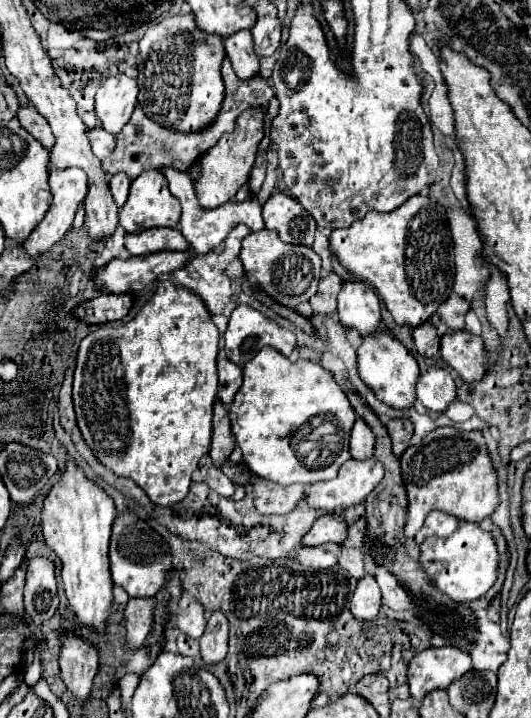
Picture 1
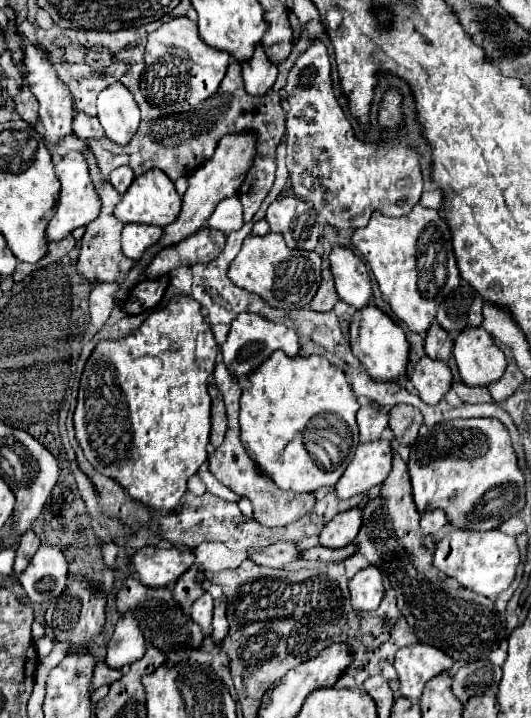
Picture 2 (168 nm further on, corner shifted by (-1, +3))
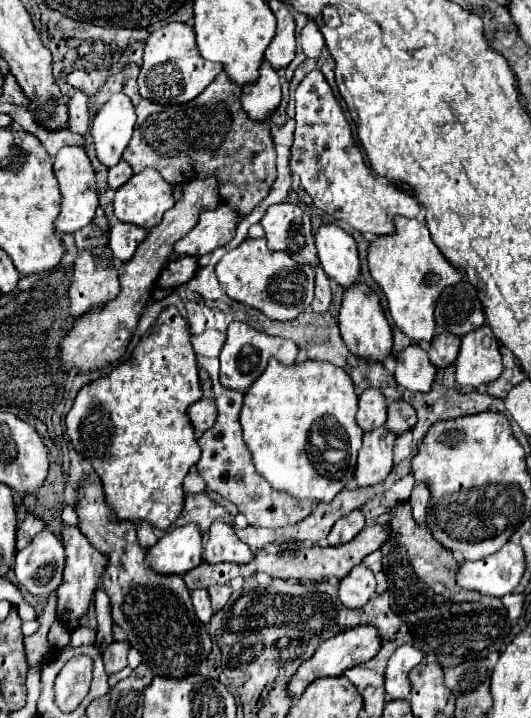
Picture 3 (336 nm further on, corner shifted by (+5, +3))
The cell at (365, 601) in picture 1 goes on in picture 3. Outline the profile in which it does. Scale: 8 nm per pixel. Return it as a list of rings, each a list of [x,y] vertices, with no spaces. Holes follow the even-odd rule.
[[[358,564],[350,570],[348,576],[344,576],[340,580],[340,588],[338,588],[338,600],[346,606],[346,608],[362,608],[370,596],[375,594],[376,579],[372,570],[366,568],[364,564]]]

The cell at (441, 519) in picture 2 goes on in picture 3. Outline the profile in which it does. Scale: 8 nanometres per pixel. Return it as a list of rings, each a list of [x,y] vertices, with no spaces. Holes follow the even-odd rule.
[[[416,484],[416,486],[414,486],[414,490],[412,490],[412,496],[410,496],[410,506],[412,506],[414,520],[416,520],[418,524],[424,524],[428,500],[430,500],[428,486],[426,486],[426,484]]]

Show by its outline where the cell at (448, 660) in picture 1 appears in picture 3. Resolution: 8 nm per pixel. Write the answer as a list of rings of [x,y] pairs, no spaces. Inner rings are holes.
[[[400,646],[396,652],[390,656],[388,666],[386,666],[386,680],[384,680],[384,690],[392,700],[404,700],[410,696],[410,682],[408,682],[408,672],[422,662],[424,654],[414,648],[414,646]]]

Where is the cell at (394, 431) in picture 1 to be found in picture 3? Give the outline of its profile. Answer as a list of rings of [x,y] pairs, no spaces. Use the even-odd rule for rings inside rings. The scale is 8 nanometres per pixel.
[[[398,400],[398,402],[388,404],[386,428],[390,428],[396,436],[410,430],[410,428],[414,428],[414,424],[416,424],[416,412],[414,412],[410,402]]]

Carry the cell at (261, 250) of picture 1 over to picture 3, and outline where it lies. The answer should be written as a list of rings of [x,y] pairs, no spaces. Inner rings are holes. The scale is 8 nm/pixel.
[[[246,238],[238,248],[222,256],[216,266],[218,280],[224,292],[250,308],[260,310],[270,320],[294,320],[314,300],[314,270],[312,266],[298,266],[284,252],[274,252],[266,246],[266,240]]]

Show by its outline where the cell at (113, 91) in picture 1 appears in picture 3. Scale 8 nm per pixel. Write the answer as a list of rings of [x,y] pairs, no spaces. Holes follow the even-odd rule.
[[[114,94],[94,116],[90,136],[96,146],[96,158],[112,168],[120,162],[124,148],[132,138],[136,114],[132,102],[124,94]]]

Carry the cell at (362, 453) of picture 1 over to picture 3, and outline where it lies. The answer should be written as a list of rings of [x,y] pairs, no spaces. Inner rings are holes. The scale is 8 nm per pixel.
[[[368,388],[360,394],[360,404],[358,404],[358,426],[368,432],[372,428],[378,428],[386,422],[386,396],[378,388]]]

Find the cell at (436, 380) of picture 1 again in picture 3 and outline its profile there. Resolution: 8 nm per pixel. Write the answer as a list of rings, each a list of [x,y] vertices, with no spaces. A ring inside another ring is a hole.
[[[418,344],[404,348],[396,356],[396,382],[410,392],[428,392],[436,376],[436,366]]]

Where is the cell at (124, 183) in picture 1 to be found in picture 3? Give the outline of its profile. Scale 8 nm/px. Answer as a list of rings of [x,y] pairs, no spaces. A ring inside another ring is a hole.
[[[118,162],[116,166],[112,166],[110,170],[108,170],[108,184],[110,184],[110,188],[120,188],[122,184],[126,184],[130,178],[132,178],[132,168],[130,168],[130,164],[128,162]]]

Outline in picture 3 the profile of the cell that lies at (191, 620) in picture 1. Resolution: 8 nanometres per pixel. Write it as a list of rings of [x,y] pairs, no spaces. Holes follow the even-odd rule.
[[[198,588],[192,592],[192,604],[194,604],[194,610],[196,610],[196,616],[198,620],[202,620],[204,624],[210,622],[214,610],[212,610],[212,604],[210,604],[210,596],[208,596],[208,590],[204,588]]]

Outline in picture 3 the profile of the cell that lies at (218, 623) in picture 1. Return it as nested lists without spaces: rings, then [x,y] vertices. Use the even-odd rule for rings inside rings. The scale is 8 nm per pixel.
[[[216,584],[216,586],[210,586],[210,588],[208,588],[208,592],[210,592],[212,608],[214,608],[214,612],[218,612],[218,610],[228,602],[232,588],[230,588],[230,584],[222,584],[222,586],[218,586],[218,584]]]

